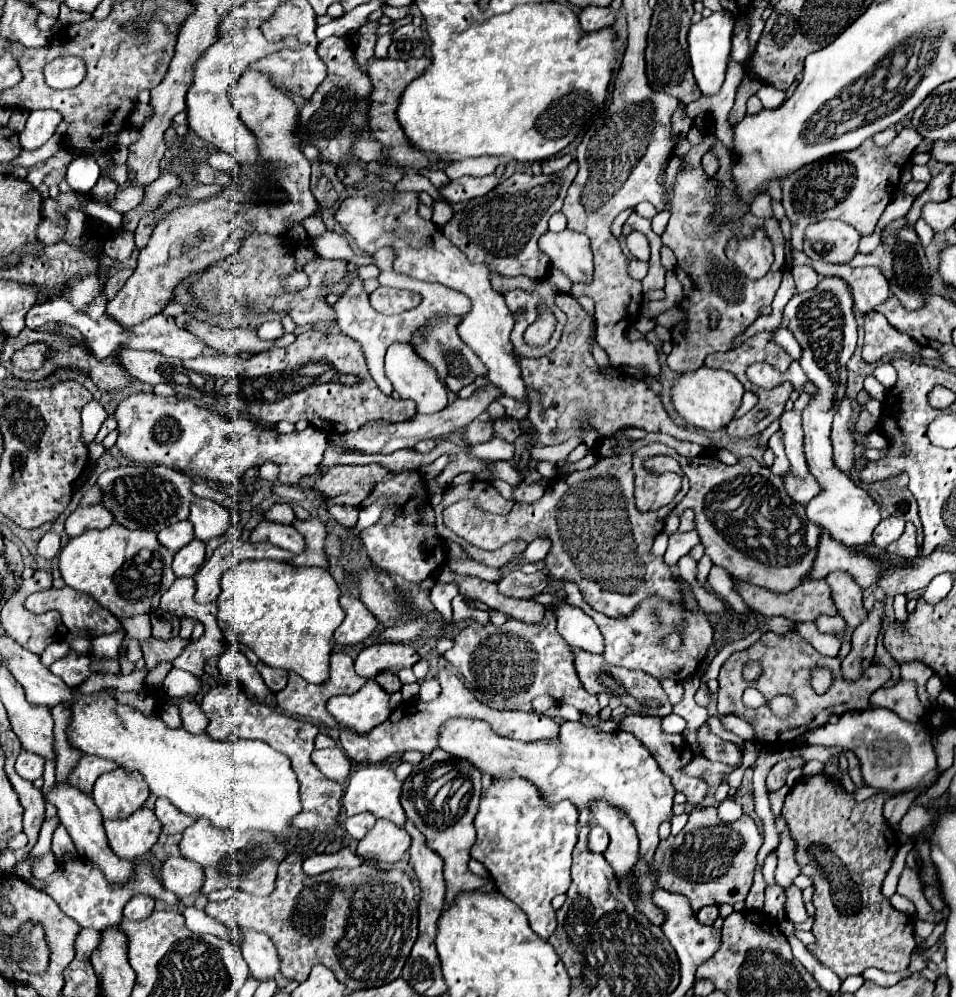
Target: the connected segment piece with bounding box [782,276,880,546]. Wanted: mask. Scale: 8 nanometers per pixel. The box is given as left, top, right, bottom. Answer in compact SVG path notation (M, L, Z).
M824 276L814 290L800 292L786 304L782 324L792 330L794 338L800 342L800 366L808 380L816 386L816 394L812 394L812 402L808 402L802 414L806 464L810 474L820 484L820 494L816 494L816 498L812 498L806 506L808 520L826 528L830 536L844 546L864 546L872 542L872 532L880 522L880 508L864 488L856 486L842 470L836 468L830 440L836 406L846 394L846 362L856 350L856 318L852 306L854 302L848 284L838 276Z

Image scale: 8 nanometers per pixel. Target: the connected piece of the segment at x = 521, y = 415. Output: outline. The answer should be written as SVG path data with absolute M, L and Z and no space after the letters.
M508 396L497 401L506 408L506 416L510 416L514 420L526 420L528 418L528 404L518 402L516 398L508 398Z

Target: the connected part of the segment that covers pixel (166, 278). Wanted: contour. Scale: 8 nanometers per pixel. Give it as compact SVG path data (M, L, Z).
M244 70L244 74L230 86L228 96L230 96L230 102L232 102L240 122L258 140L258 150L260 150L258 164L260 166L252 168L246 164L244 166L238 164L240 172L232 174L232 182L220 194L216 194L208 200L194 202L194 204L178 206L158 220L150 242L146 244L146 248L140 250L136 272L128 278L126 286L116 294L116 298L107 304L107 314L124 326L134 326L134 324L144 322L150 316L158 314L170 302L172 290L176 284L180 284L190 274L196 274L196 272L204 270L206 266L234 254L248 234L254 234L254 232L260 234L262 232L262 234L280 236L286 232L286 224L302 222L310 214L318 212L318 204L316 204L316 200L310 192L310 184L308 184L310 182L310 162L302 154L300 138L296 132L298 130L298 108L296 108L296 104L286 94L282 94L278 88L274 88L268 76L258 74L254 70Z

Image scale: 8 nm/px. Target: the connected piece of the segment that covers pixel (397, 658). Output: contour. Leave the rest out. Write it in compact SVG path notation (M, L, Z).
M372 644L360 650L356 656L356 674L374 678L380 672L398 674L402 668L412 668L420 656L412 646L406 644Z

